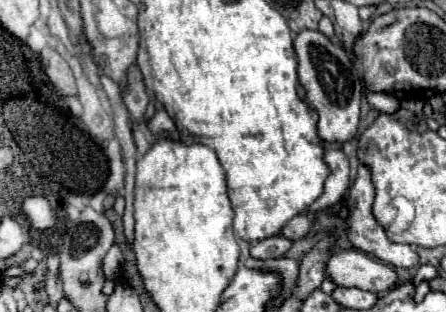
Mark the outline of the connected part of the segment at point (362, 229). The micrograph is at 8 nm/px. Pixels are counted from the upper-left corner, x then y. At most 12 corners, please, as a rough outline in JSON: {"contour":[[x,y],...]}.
{"contour":[[360,164],[348,196],[348,238],[396,268],[418,264],[372,214],[370,168]]}

